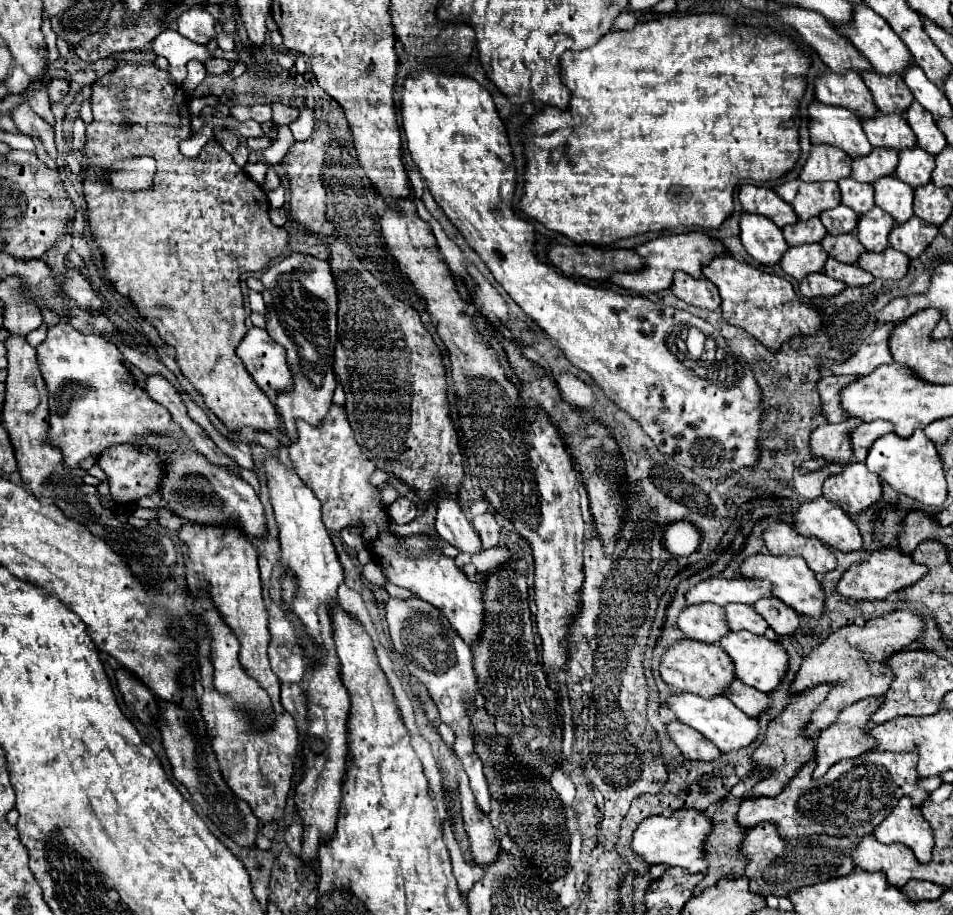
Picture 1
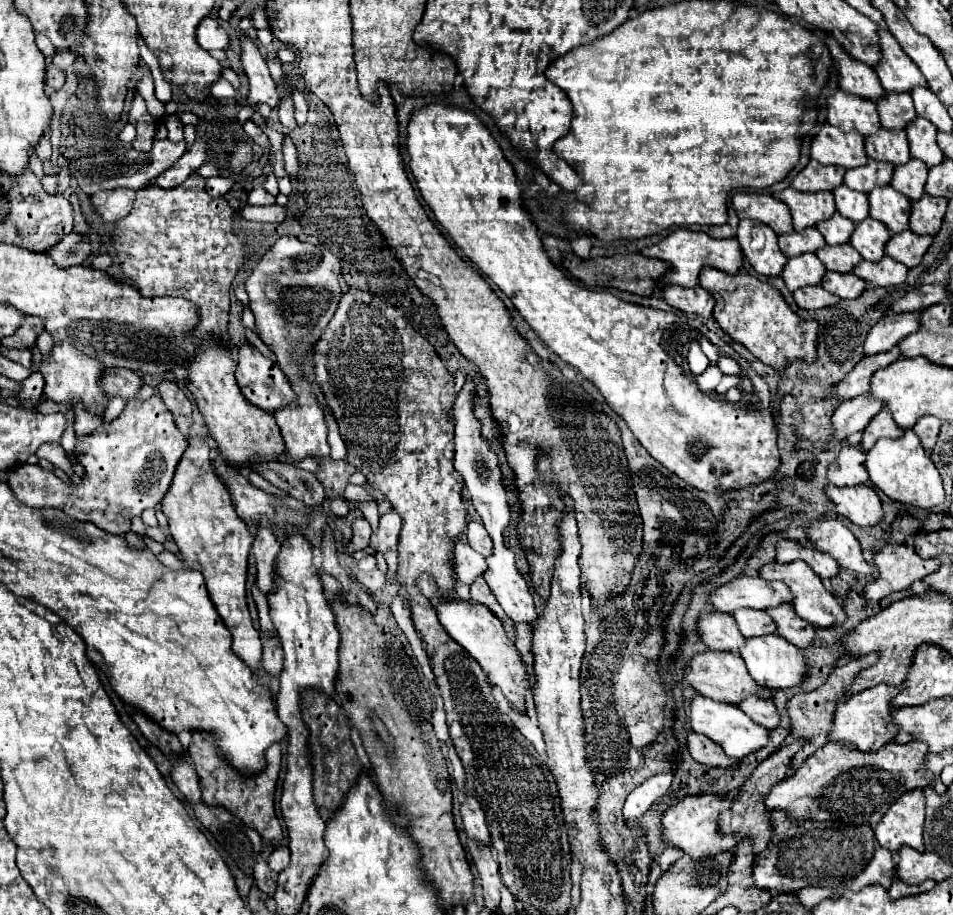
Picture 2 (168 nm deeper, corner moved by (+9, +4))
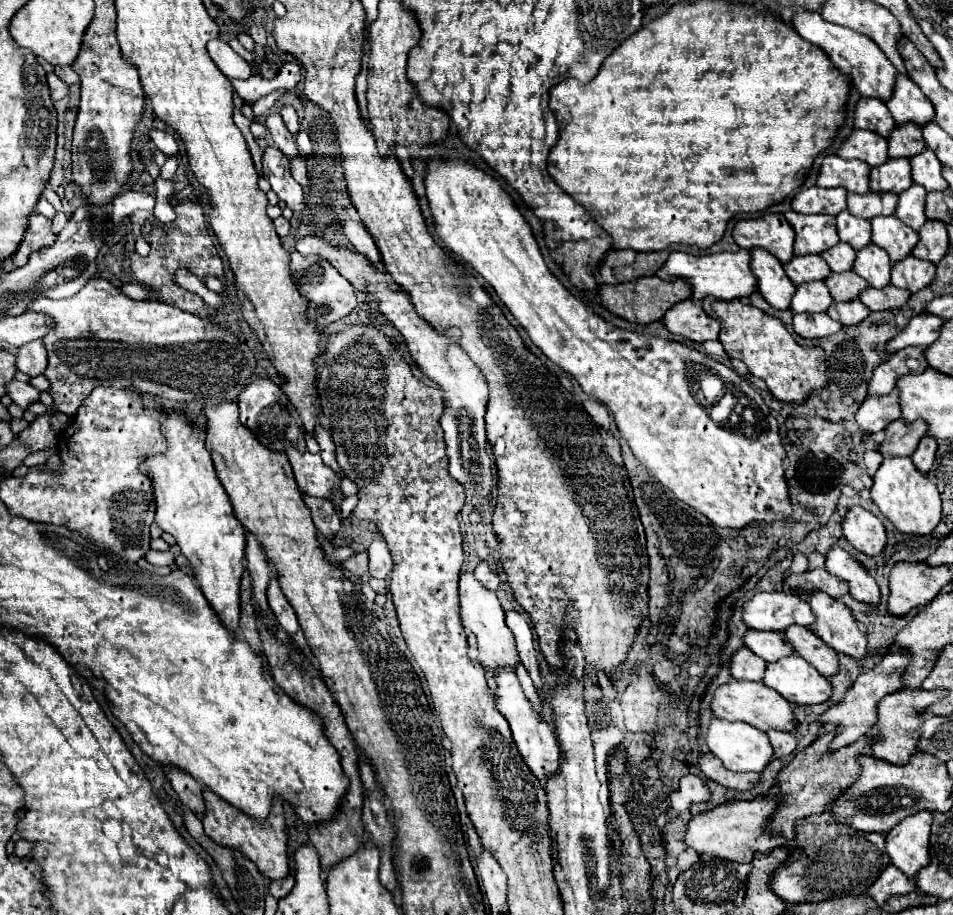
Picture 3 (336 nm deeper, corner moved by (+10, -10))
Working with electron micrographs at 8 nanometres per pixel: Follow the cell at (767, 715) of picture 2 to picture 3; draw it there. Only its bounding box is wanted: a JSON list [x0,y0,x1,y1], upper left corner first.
[767,730,797,758]

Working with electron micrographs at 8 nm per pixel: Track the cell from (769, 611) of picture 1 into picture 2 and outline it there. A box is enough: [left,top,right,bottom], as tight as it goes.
[766,604,814,648]

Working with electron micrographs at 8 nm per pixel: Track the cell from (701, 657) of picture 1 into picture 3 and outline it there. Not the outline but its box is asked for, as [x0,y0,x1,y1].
[711,680,795,732]

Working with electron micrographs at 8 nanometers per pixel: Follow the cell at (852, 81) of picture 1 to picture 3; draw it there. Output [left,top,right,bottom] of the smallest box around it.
[837,130,887,166]

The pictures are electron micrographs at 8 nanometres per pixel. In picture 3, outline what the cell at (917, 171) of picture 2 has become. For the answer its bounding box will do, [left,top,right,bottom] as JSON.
[895,184,927,230]

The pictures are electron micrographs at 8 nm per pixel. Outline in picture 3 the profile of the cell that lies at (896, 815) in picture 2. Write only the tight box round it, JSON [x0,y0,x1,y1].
[885,810,931,876]

